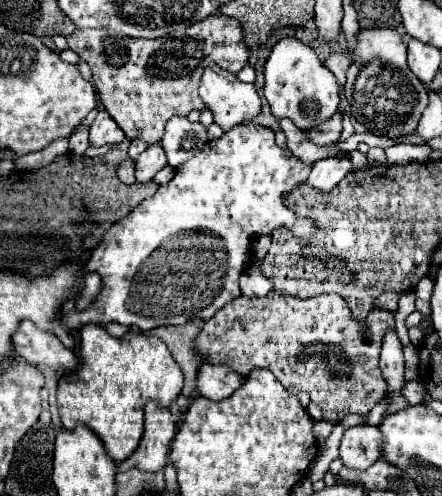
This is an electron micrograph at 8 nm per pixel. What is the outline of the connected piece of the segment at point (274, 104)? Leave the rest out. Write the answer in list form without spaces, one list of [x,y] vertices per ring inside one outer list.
[[[296,38],[274,44],[264,66],[264,98],[276,118],[290,118],[300,130],[310,130],[338,110],[338,84],[334,74],[320,62],[318,54]]]

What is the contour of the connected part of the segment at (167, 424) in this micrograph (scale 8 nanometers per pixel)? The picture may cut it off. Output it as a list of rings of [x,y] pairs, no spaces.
[[[148,402],[144,406],[144,412],[146,424],[140,446],[120,466],[132,466],[142,472],[160,472],[168,464],[168,450],[176,434],[176,422],[172,420],[168,408],[160,408],[154,402]]]

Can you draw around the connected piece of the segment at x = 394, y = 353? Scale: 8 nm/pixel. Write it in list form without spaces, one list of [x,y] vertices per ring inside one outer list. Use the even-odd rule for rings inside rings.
[[[394,328],[386,330],[386,334],[384,334],[382,354],[380,354],[380,370],[388,382],[388,396],[392,398],[388,414],[406,408],[408,402],[400,394],[400,390],[404,386],[404,356],[402,356],[400,338]]]

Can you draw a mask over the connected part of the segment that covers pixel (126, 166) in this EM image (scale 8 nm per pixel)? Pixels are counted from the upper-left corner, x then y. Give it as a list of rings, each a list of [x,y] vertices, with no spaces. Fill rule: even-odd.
[[[126,158],[126,160],[118,166],[118,178],[120,178],[124,184],[134,184],[134,182],[136,182],[136,176],[134,176],[134,160]]]

